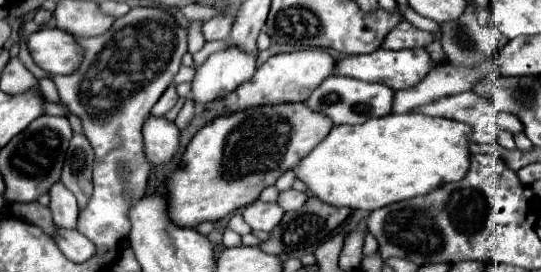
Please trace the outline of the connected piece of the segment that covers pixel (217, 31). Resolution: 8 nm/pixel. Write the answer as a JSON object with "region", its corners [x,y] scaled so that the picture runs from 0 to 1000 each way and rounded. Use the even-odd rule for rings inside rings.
{"region":[[[394,63],[386,77],[375,85],[372,121],[379,136],[379,151],[397,151],[397,143],[420,143],[423,136],[423,107],[427,107],[427,70],[423,63]]]}

